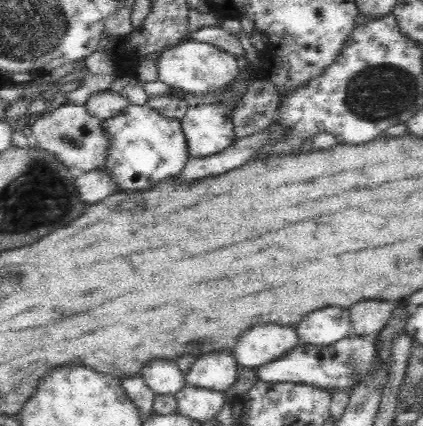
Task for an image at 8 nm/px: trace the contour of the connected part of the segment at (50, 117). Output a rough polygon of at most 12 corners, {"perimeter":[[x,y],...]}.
{"perimeter":[[66,103],[30,125],[73,177],[105,169],[104,121]]}

